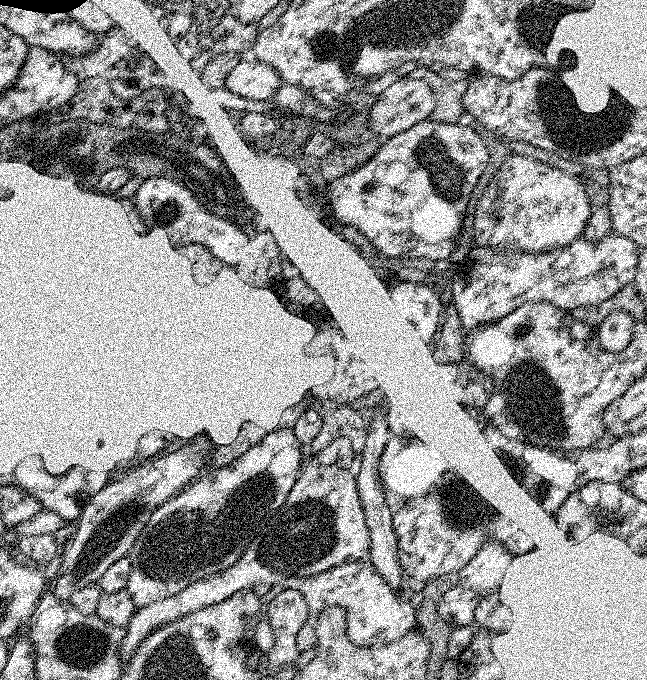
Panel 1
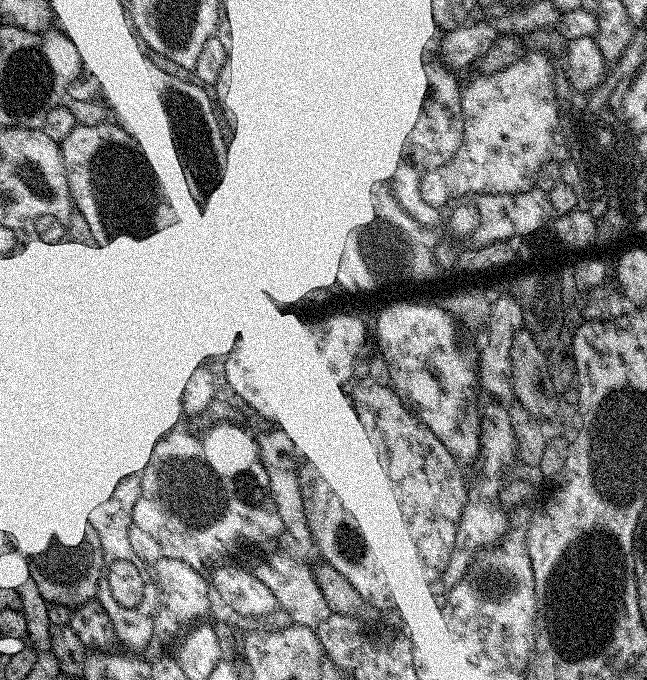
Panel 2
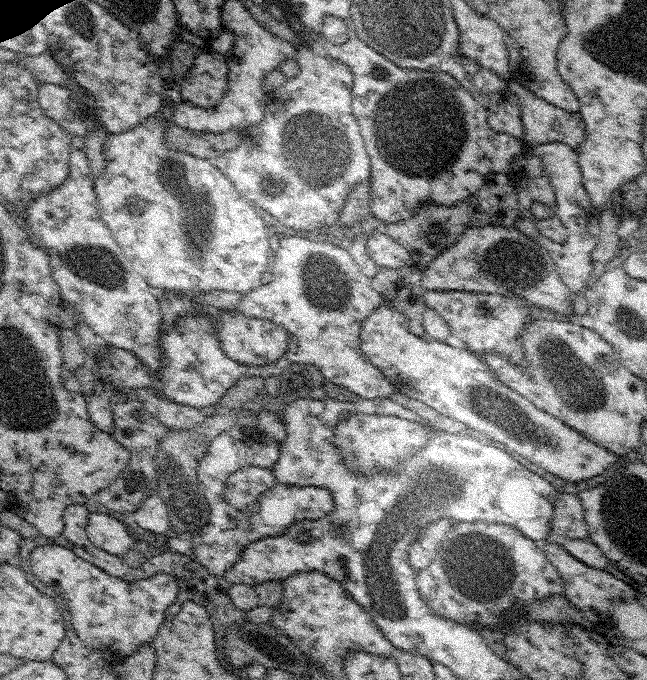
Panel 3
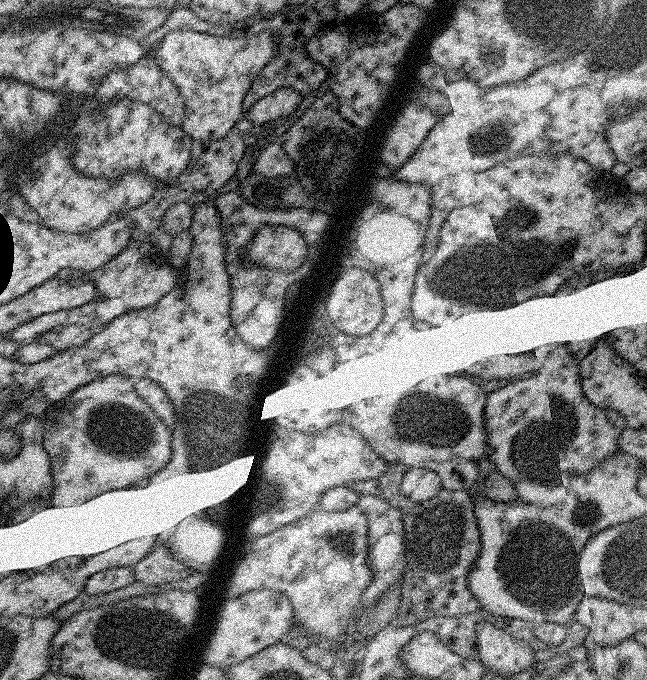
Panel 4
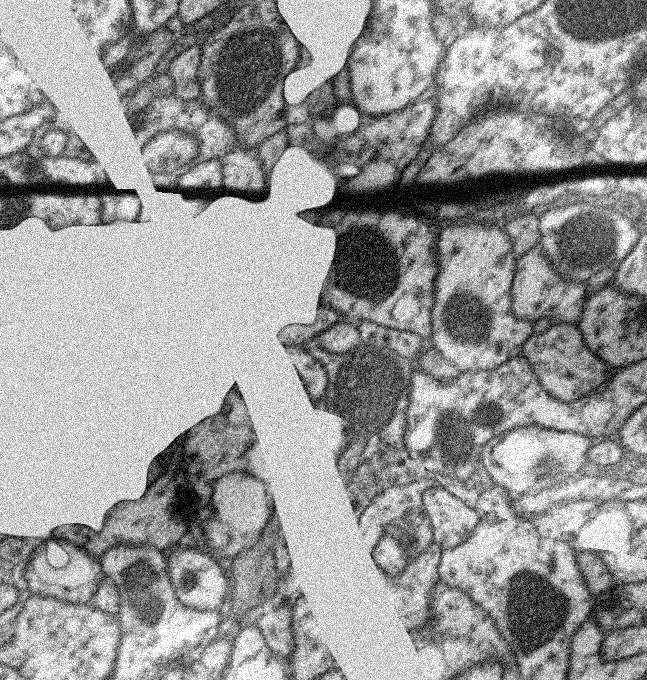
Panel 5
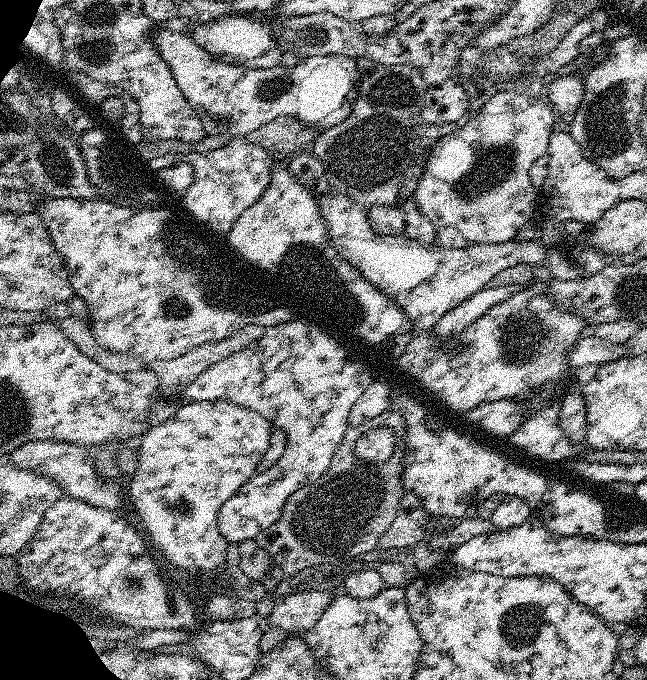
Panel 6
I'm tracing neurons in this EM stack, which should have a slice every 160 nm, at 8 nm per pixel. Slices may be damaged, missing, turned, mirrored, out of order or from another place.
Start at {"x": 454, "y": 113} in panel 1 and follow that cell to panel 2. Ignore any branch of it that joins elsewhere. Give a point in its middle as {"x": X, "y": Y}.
{"x": 531, "y": 437}

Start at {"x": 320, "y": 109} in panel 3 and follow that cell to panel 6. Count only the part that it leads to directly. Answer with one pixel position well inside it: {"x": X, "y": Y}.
{"x": 224, "y": 180}

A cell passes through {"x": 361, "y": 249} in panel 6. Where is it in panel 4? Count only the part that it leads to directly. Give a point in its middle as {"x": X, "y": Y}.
{"x": 277, "y": 482}

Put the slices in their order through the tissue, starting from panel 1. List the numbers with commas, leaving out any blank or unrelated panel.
1, 2, 3, 4, 5, 6

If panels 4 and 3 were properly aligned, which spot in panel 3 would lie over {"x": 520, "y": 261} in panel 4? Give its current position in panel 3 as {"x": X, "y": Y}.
{"x": 199, "y": 200}

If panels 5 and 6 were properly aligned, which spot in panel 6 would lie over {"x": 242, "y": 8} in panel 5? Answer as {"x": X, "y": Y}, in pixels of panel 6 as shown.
{"x": 314, "y": 559}

